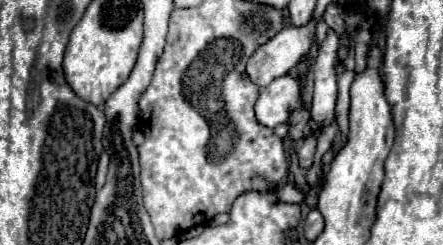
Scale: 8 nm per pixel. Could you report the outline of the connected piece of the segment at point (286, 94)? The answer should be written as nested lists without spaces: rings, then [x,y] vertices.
[[[279,76],[267,88],[261,90],[261,96],[255,104],[257,120],[265,126],[277,126],[291,116],[291,108],[299,104],[301,88],[299,78],[295,76]]]

